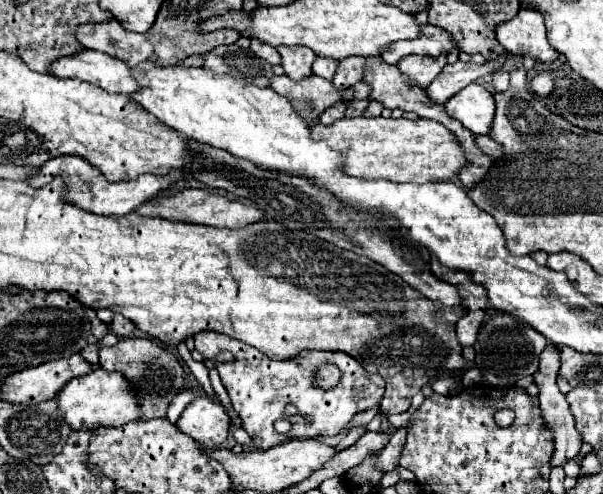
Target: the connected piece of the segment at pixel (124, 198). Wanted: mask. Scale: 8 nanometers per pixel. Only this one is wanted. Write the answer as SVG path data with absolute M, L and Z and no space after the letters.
M63 156L63 158L51 158L47 160L43 166L39 166L33 176L29 176L25 182L31 186L31 188L43 188L47 182L51 182L55 176L61 176L63 178L63 184L67 186L67 194L65 194L65 202L81 208L81 210L87 210L87 212L95 212L95 214L107 214L107 216L123 216L123 214L129 214L133 212L137 206L141 206L143 202L147 202L151 196L159 194L163 188L167 188L169 184L177 182L181 178L181 172L169 172L165 178L159 178L159 176L153 176L153 174L147 174L147 176L139 176L137 180L131 180L131 182L107 182L103 178L103 174L99 174L95 168L91 168L89 162L85 162L83 158L77 158L77 156Z

